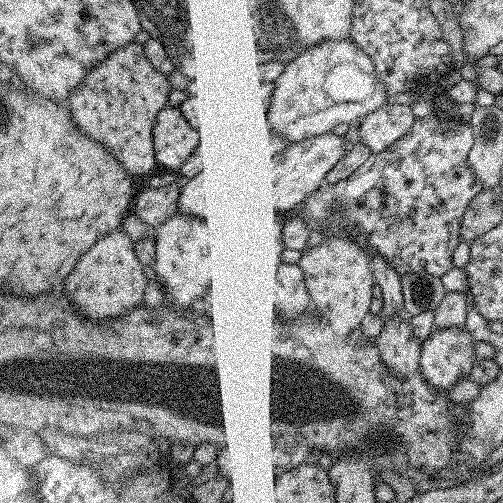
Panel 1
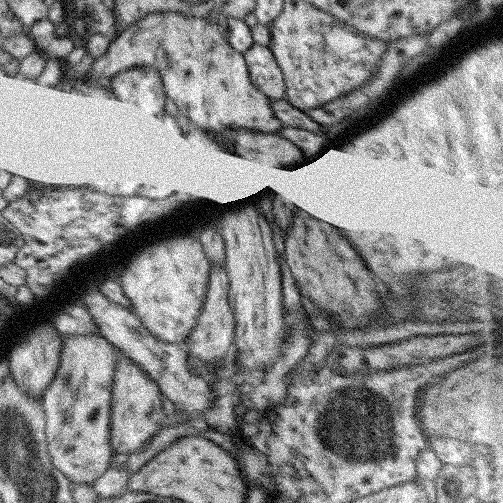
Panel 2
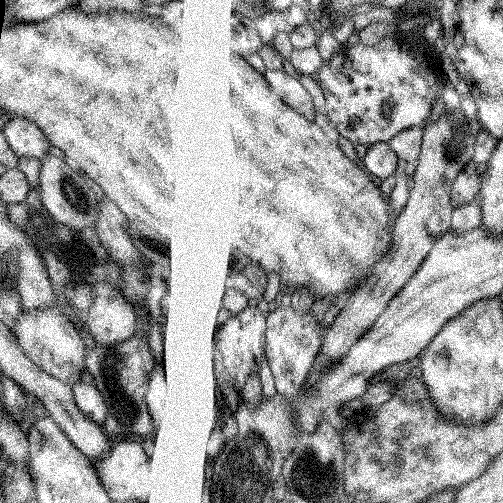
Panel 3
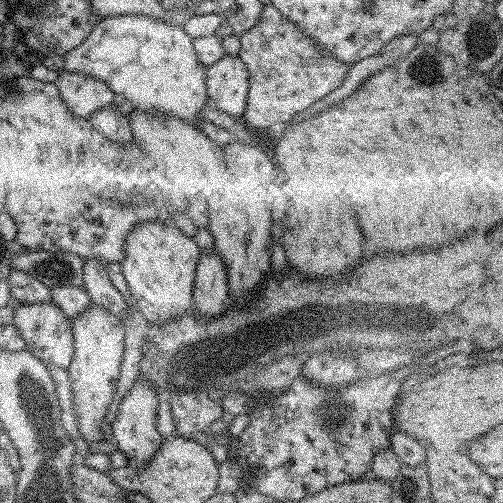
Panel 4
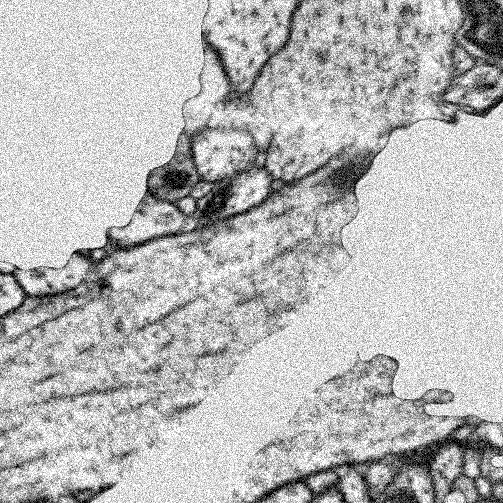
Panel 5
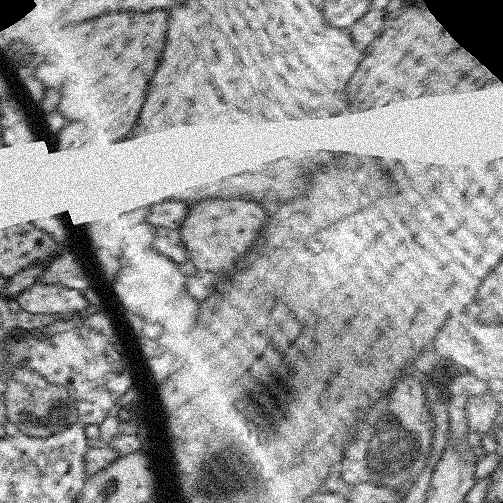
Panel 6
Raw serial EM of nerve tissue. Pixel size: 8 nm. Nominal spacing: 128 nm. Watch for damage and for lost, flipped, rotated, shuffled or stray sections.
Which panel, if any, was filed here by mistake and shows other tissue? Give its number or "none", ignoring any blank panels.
3

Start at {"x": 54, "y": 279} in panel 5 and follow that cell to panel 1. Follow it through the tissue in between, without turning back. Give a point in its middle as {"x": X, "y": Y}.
{"x": 399, "y": 348}

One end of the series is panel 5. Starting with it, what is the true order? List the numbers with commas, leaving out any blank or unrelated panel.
5, 6, 1, 4, 2

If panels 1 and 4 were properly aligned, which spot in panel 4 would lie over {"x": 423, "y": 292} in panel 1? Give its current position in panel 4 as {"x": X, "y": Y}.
{"x": 58, "y": 261}

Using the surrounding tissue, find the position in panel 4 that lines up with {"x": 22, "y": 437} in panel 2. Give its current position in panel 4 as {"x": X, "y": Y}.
{"x": 39, "y": 398}

